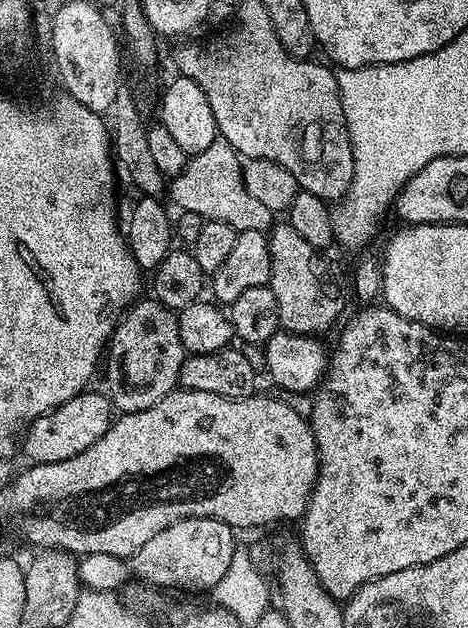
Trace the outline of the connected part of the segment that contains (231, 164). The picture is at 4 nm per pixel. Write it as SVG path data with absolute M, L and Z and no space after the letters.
M218 137L207 149L202 149L202 153L191 156L187 160L185 168L182 169L182 173L178 173L177 176L170 179L170 195L171 191L172 199L177 203L180 211L198 213L198 217L202 217L206 221L222 221L226 225L230 225L236 232L263 231L267 233L274 226L274 213L270 209L266 209L266 205L261 205L255 197L250 197L250 193L246 193L241 156L237 155L236 150L230 145L230 141L225 139Z

